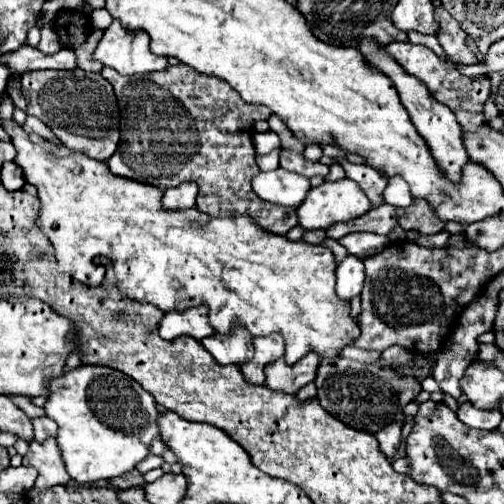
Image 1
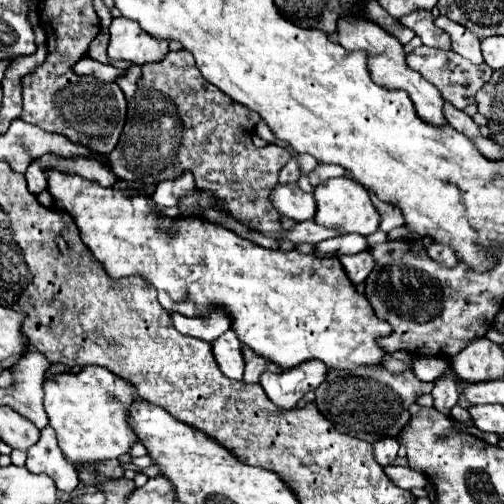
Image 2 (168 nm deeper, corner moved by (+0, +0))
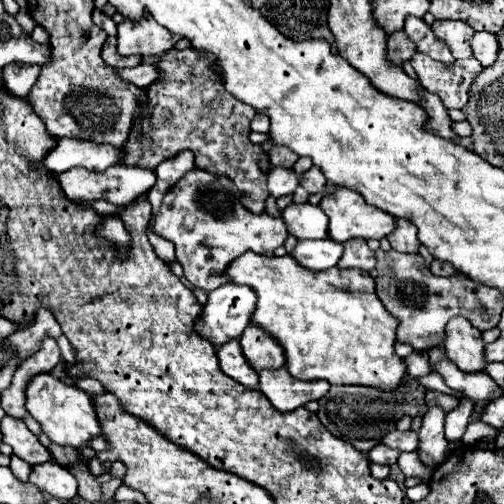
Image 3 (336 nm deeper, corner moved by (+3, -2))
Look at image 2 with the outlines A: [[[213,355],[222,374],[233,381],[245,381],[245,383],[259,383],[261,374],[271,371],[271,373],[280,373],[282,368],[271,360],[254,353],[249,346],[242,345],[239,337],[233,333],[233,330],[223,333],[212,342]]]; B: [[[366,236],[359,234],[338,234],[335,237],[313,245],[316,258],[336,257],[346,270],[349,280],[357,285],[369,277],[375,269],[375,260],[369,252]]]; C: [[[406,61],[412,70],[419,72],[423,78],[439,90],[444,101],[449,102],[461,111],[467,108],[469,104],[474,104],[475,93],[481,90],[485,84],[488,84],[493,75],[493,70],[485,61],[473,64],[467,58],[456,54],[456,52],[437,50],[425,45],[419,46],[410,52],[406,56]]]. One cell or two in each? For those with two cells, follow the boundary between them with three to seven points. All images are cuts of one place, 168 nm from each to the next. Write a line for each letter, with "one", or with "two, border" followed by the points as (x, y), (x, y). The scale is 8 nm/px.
A: two, border (242, 345), (244, 363), (244, 380)
B: two, border (368, 248), (357, 253), (344, 254), (339, 258)
C: one

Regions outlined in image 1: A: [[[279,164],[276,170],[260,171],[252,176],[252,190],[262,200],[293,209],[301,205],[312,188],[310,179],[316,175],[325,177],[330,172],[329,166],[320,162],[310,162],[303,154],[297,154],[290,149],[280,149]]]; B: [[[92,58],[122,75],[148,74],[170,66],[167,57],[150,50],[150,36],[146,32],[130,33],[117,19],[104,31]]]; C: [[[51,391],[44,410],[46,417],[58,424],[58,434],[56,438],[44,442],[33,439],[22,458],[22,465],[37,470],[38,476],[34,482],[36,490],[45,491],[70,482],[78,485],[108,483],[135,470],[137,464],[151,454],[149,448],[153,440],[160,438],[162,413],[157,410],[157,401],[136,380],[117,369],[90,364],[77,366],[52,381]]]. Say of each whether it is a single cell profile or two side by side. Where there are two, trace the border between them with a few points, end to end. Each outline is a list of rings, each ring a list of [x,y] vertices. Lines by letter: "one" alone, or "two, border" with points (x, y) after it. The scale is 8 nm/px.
A: two, border (280, 164), (292, 172), (301, 173), (310, 178)
B: one
C: two, border (56, 438), (64, 468), (72, 481)

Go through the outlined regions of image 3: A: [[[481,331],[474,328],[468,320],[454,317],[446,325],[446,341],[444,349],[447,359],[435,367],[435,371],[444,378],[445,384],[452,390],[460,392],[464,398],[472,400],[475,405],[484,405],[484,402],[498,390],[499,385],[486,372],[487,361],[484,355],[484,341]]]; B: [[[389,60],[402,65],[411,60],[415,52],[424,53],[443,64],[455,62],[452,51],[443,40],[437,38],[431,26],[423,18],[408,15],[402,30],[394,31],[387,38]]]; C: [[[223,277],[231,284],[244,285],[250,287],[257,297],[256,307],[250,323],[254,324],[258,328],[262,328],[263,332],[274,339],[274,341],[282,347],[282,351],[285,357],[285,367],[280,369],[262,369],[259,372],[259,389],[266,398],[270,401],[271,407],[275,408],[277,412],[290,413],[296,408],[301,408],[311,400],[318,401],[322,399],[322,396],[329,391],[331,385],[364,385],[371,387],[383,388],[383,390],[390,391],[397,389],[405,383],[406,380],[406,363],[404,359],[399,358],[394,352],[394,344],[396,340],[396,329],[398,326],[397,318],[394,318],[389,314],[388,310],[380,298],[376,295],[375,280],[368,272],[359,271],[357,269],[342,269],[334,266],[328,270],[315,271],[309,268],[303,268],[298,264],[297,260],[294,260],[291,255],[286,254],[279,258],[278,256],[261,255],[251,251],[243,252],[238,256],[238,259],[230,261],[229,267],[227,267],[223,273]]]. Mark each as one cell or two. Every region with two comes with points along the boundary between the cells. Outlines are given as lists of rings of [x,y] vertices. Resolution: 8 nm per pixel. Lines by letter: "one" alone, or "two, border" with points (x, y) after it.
A: two, border (447, 359), (462, 371), (485, 371)
B: two, border (403, 28), (403, 31), (412, 40), (417, 50)
C: two, border (285, 366), (287, 371), (294, 377), (306, 380), (325, 379), (330, 385)

